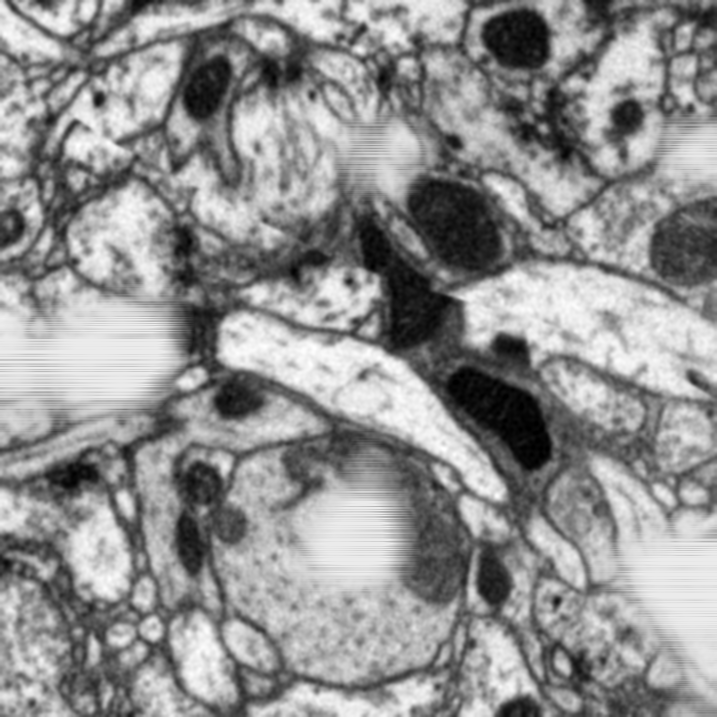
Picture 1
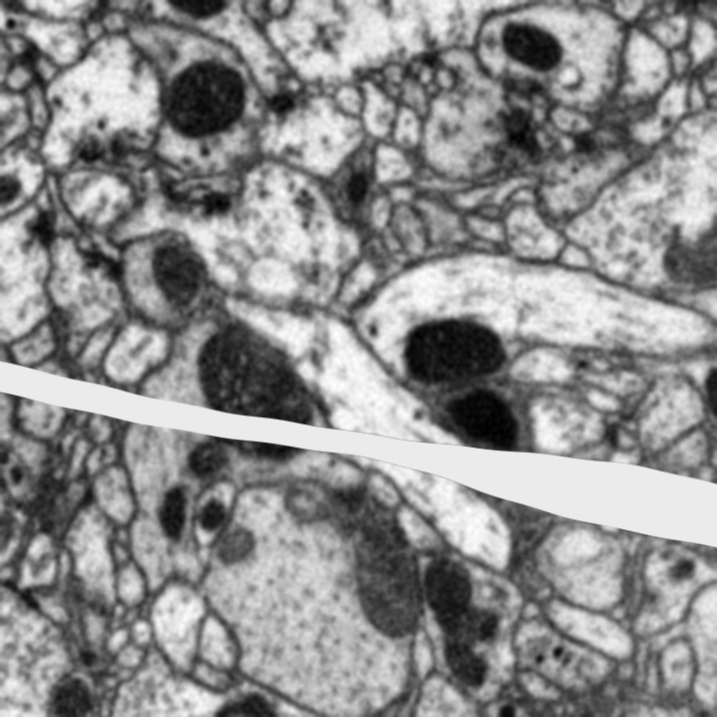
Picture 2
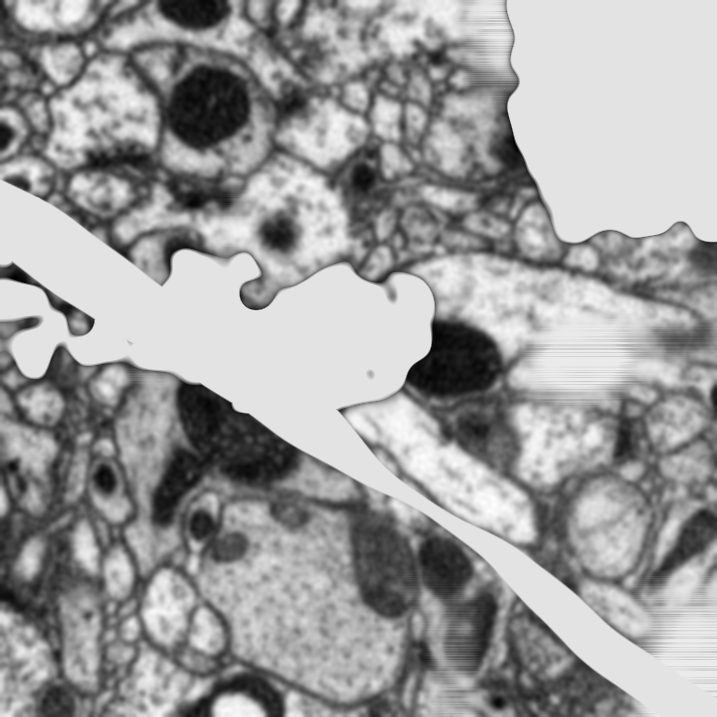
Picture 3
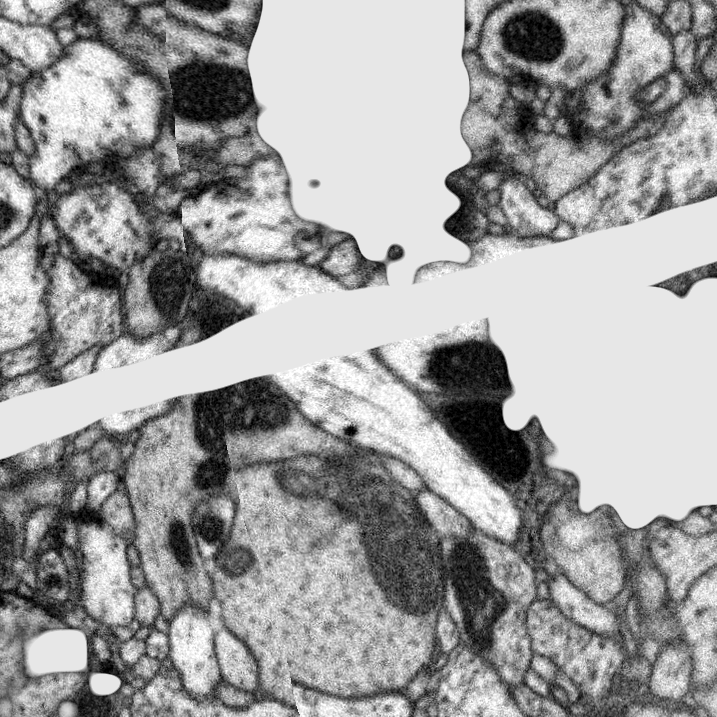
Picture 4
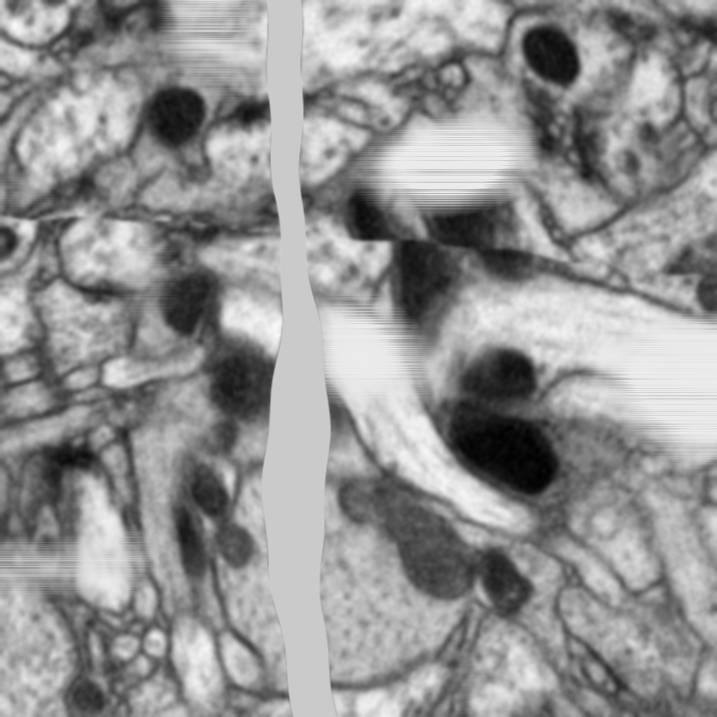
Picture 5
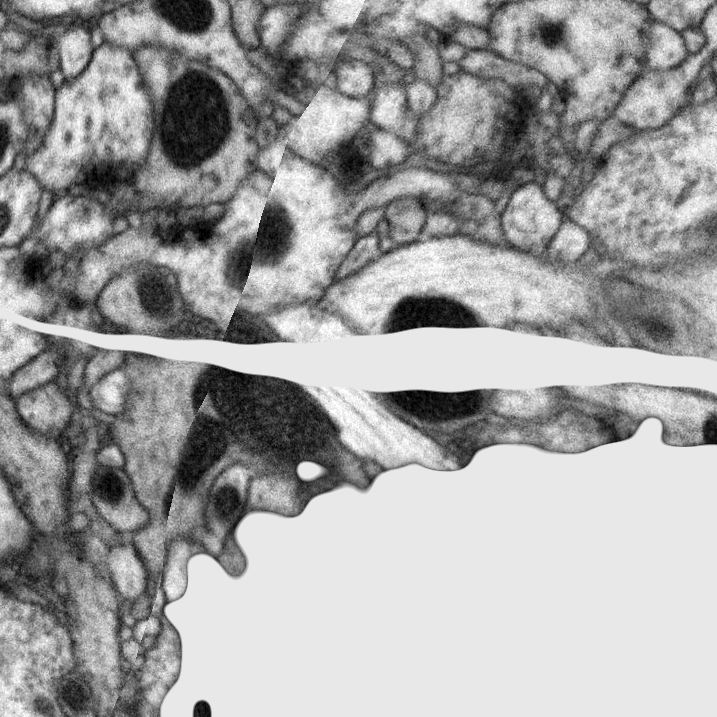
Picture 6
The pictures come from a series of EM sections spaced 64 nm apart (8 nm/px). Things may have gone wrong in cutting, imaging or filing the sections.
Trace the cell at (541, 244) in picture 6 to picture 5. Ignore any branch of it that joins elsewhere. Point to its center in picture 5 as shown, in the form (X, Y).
(532, 235)

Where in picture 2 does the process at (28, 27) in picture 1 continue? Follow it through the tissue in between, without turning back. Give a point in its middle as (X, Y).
(64, 42)

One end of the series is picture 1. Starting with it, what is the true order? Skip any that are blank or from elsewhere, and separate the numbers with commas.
1, 5, 4, 2, 3, 6

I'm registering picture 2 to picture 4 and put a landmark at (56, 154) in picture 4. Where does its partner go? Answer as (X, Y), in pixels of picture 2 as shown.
(74, 137)

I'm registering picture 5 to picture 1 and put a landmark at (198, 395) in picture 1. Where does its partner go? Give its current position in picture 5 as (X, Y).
(200, 379)

